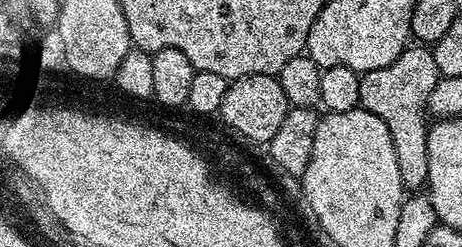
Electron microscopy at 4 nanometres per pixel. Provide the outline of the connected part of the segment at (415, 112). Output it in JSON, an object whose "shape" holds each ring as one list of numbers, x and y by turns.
{"shape":[[410,44,395,61,387,64,387,68,375,68,361,75,361,106,387,124,391,144,395,144,395,160,399,160,399,176,409,192,420,191,429,181,427,140,430,123,425,122,425,118,429,114,431,88,435,88,441,78,433,51,425,44]]}

